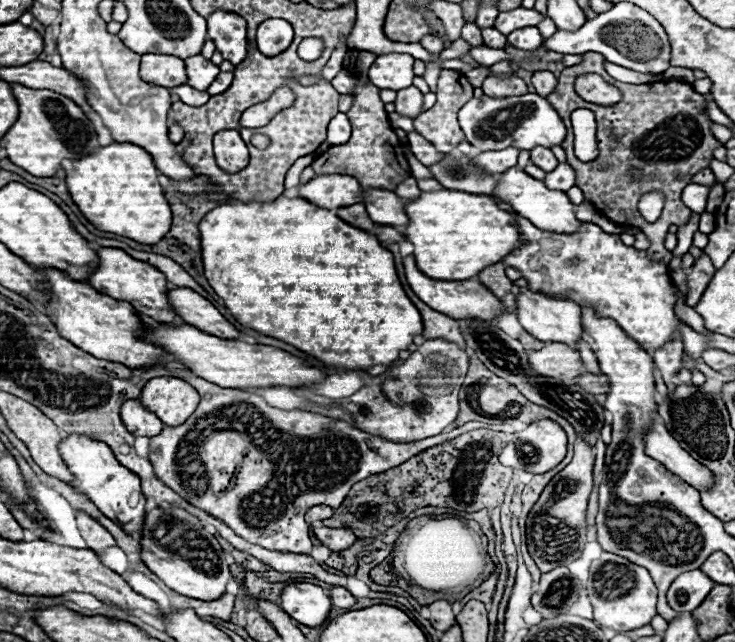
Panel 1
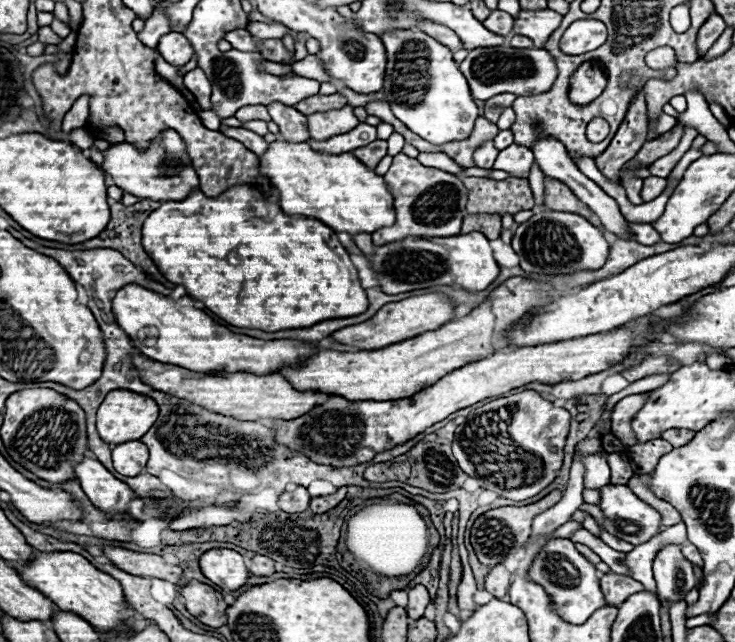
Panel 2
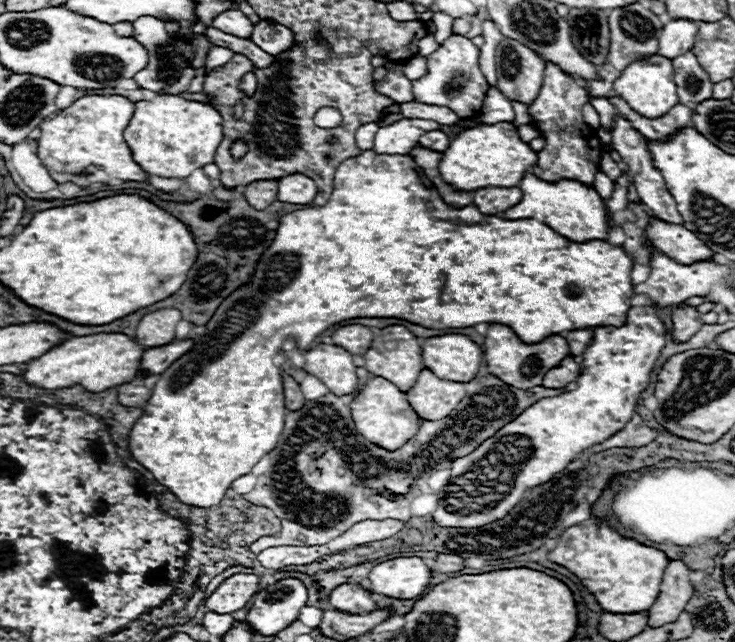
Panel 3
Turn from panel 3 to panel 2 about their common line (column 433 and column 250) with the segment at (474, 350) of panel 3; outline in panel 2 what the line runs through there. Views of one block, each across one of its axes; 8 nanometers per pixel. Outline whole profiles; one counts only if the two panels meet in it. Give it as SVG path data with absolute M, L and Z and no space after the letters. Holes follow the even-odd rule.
M126 284L122 286L114 298L112 298L112 314L118 322L118 326L130 336L130 340L134 340L136 348L158 362L164 364L176 364L182 366L186 370L192 372L250 372L250 374L276 374L278 368L288 366L288 364L296 364L298 360L302 362L306 356L310 356L314 350L318 350L316 344L312 342L300 342L300 340L258 340L258 338L250 338L244 334L234 334L230 332L226 326L218 326L216 322L212 322L212 318L208 314L204 314L202 310L194 308L194 300L190 296L182 296L178 302L174 302L172 298L158 294L154 290L142 288L140 284Z

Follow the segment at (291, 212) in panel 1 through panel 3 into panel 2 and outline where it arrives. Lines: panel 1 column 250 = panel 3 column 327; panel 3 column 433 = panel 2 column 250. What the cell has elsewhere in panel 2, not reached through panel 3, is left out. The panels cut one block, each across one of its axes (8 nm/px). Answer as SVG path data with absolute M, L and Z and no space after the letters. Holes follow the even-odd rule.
M236 184L232 188L228 188L226 192L218 194L216 198L208 198L202 190L192 190L184 200L180 202L162 202L160 208L156 208L144 222L142 228L142 246L146 248L148 256L154 260L154 264L158 266L158 270L174 284L180 284L186 288L188 296L192 296L194 300L200 300L206 304L206 308L210 312L214 312L218 318L226 320L232 326L238 328L256 328L256 330L264 330L264 332L278 332L278 330L292 330L292 328L310 328L322 320L334 320L334 318L350 318L350 316L358 316L362 312L366 312L368 308L368 300L366 300L366 292L360 286L358 280L358 272L354 268L354 264L350 262L350 254L344 250L344 246L340 244L338 236L334 230L330 230L326 224L322 224L320 220L314 218L304 218L304 216L288 216L282 212L282 208L274 202L268 202L260 190L256 190L256 186L250 184Z

